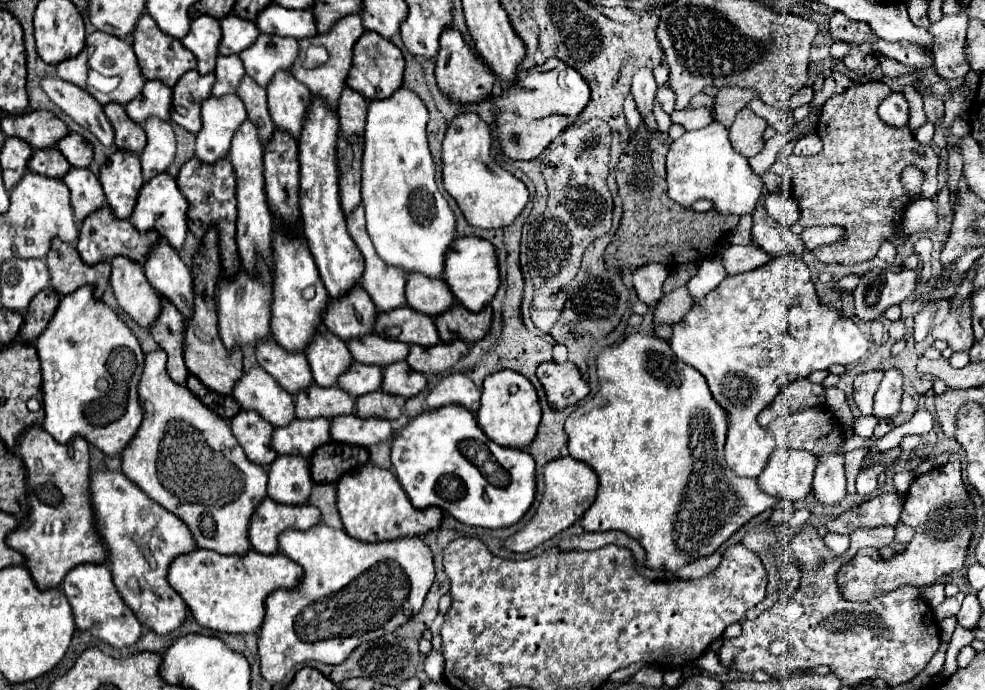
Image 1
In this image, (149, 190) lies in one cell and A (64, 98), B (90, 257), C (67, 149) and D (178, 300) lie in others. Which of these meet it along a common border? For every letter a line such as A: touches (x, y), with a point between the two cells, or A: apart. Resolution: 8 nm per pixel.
A: apart
B: touches (144, 231)
C: apart
D: touches (169, 245)

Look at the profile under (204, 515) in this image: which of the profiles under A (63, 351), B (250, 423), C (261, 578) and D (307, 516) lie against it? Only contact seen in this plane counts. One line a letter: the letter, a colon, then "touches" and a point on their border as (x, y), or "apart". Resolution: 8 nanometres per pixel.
A: touches (141, 407)
B: touches (242, 447)
C: touches (222, 553)
D: touches (251, 520)

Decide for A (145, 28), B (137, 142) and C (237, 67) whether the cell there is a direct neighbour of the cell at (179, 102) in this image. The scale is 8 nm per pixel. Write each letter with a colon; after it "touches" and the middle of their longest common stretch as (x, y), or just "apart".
A: touches (182, 75)
B: apart
C: touches (213, 84)

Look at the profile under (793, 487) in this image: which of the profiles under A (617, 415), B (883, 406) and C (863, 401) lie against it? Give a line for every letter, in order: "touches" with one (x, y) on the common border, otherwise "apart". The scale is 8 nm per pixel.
A: touches (764, 491)
B: apart
C: apart

